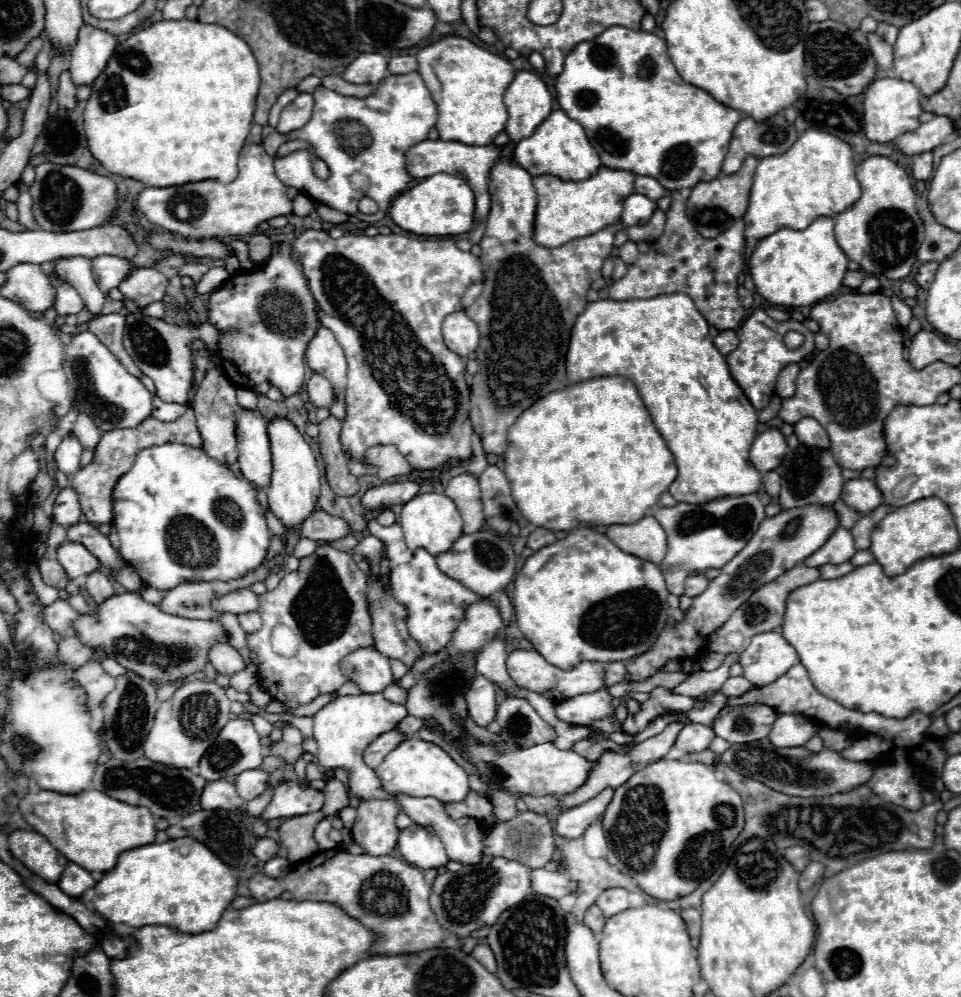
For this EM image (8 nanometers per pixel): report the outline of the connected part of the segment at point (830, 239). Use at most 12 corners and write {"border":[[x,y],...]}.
{"border":[[834,220],[780,228],[750,256],[756,292],[774,306],[836,294],[848,258]]}

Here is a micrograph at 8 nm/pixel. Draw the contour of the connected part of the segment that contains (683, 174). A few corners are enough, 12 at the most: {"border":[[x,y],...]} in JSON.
{"border":[[610,26],[556,78],[606,168],[720,174],[738,110]]}

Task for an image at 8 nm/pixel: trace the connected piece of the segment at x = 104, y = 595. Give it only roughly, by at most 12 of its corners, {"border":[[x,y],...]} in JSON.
{"border":[[102,570],[88,574],[86,590],[96,604],[114,596],[112,578]]}

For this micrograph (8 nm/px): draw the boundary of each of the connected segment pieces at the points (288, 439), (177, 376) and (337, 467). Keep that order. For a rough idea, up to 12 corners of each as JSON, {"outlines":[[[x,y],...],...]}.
{"outlines":[[[290,420],[268,424],[268,506],[300,530],[320,496],[312,448]],[[126,316],[124,348],[164,402],[186,404],[192,342],[220,330]],[[328,416],[320,426],[326,478],[338,496],[354,496],[356,476],[340,442],[342,422]]]}

